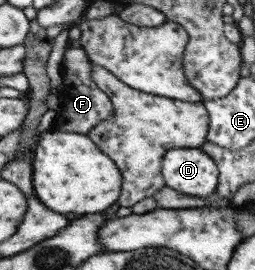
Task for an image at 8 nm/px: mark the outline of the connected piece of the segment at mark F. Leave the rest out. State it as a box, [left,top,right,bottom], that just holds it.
[50,48,114,135]

